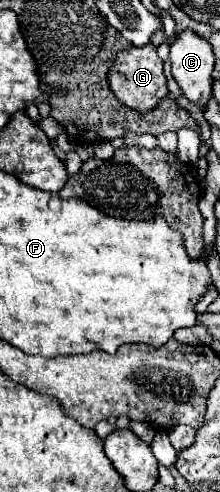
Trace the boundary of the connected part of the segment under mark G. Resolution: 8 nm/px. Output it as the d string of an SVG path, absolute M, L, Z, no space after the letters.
M149 44L145 48L131 48L119 52L115 66L109 70L109 82L113 94L119 98L121 104L139 110L139 112L149 112L153 110L167 94L167 76L163 74L163 60L157 56L157 46Z

